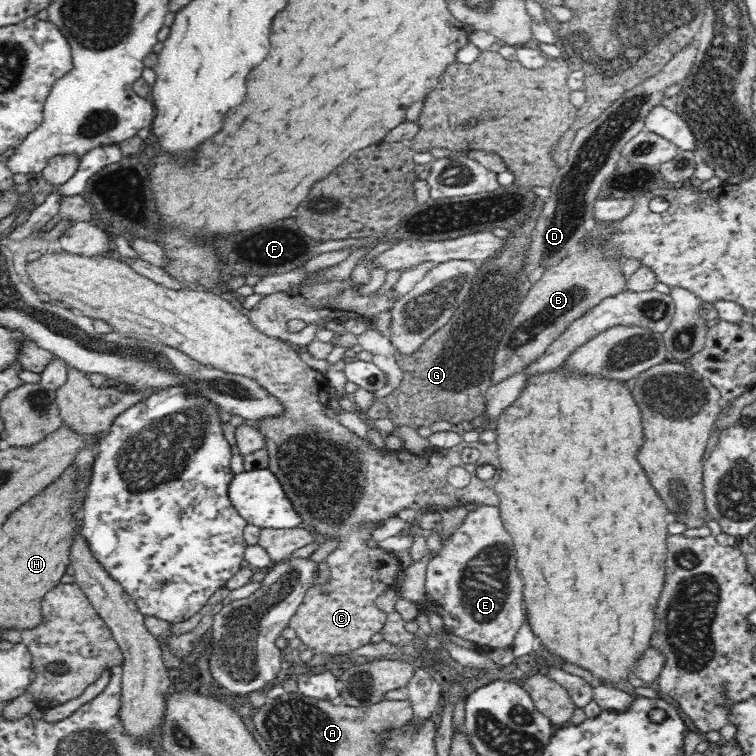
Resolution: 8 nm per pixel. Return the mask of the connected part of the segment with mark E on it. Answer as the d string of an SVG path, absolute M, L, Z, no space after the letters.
M494 506L470 507L468 516L462 520L445 539L441 549L428 562L425 587L434 602L434 610L444 619L446 631L458 635L480 649L512 647L514 639L524 624L522 608L522 580L516 568L513 540L505 529L500 509Z

